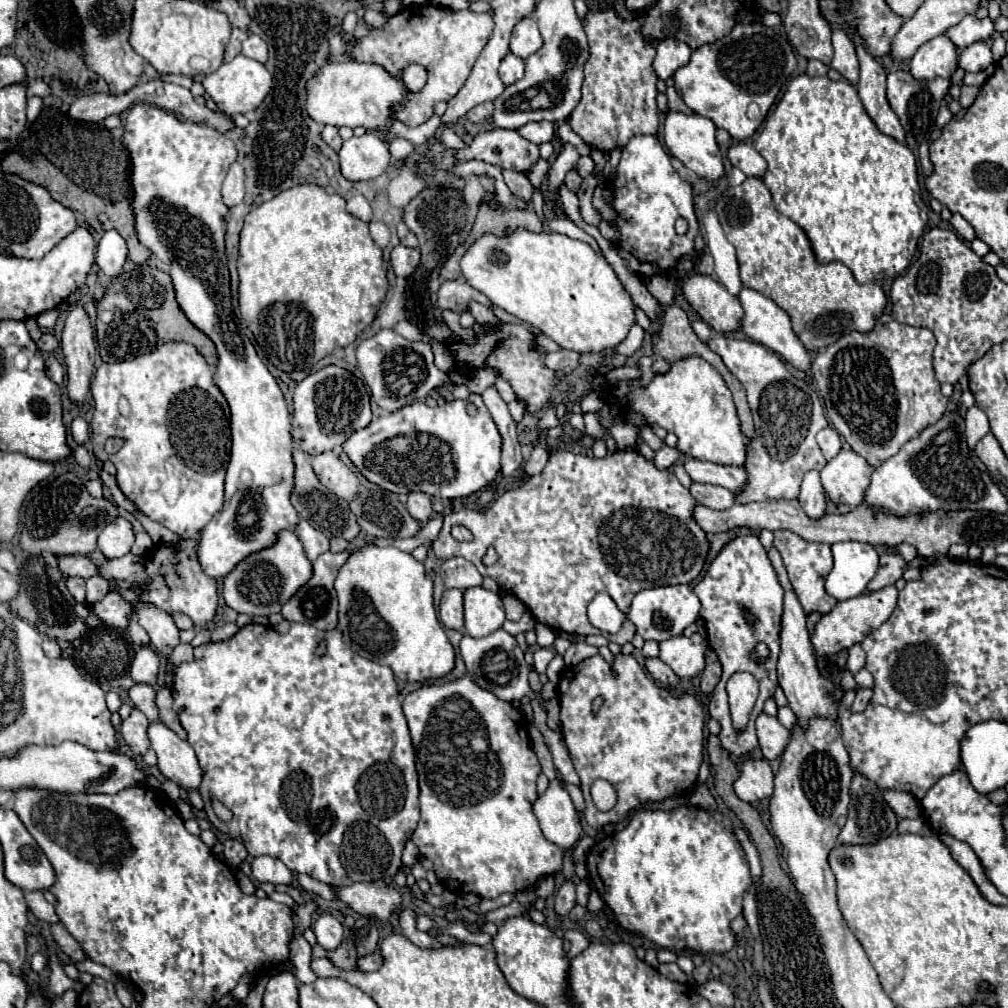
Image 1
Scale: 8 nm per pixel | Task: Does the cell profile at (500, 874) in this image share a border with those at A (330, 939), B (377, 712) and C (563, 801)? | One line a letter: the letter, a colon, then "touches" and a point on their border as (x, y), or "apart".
A: apart
B: touches (415, 765)
C: touches (542, 831)

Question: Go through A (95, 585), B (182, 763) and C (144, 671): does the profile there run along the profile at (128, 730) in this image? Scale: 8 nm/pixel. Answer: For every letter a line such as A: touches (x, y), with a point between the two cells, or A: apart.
A: apart
B: touches (148, 735)
C: apart

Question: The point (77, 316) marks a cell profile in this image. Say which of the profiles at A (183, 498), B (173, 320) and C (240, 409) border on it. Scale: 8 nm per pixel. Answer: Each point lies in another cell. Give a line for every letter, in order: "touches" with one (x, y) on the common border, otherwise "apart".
A: touches (91, 381)
B: touches (95, 337)
C: apart

